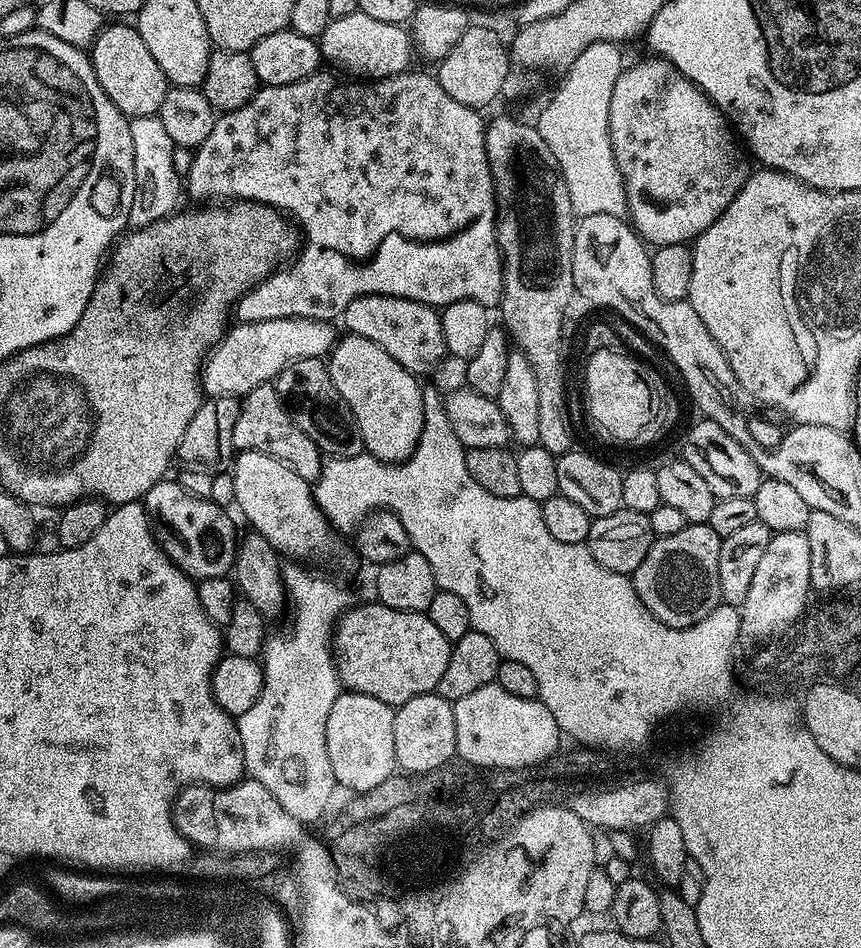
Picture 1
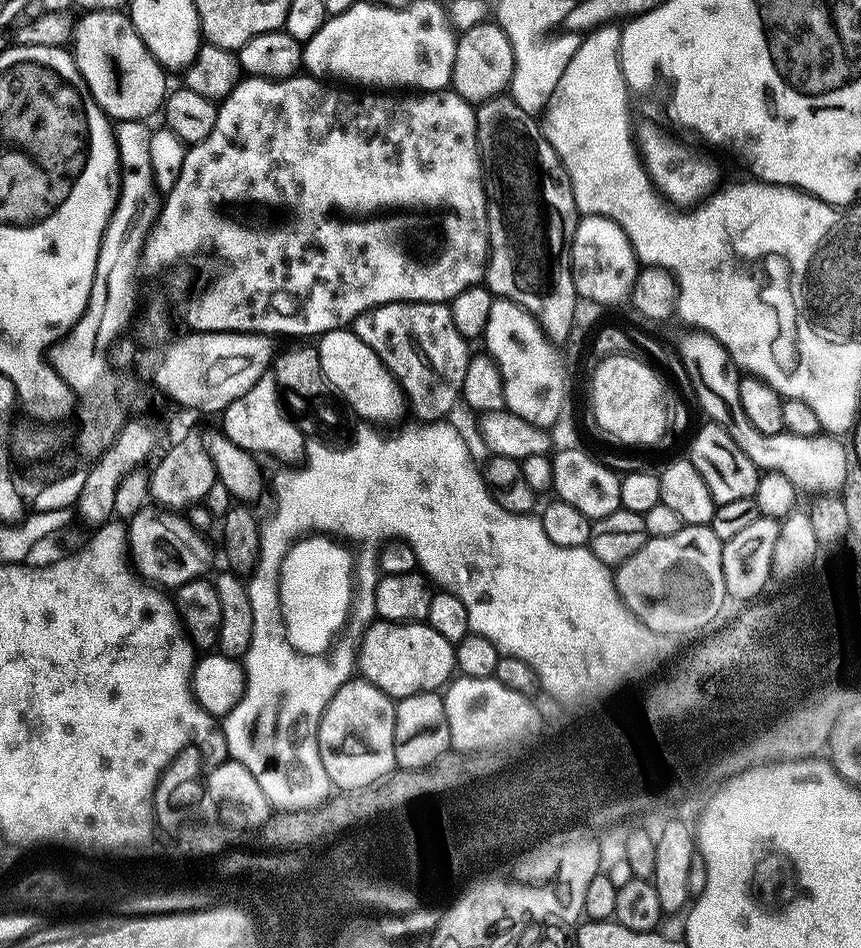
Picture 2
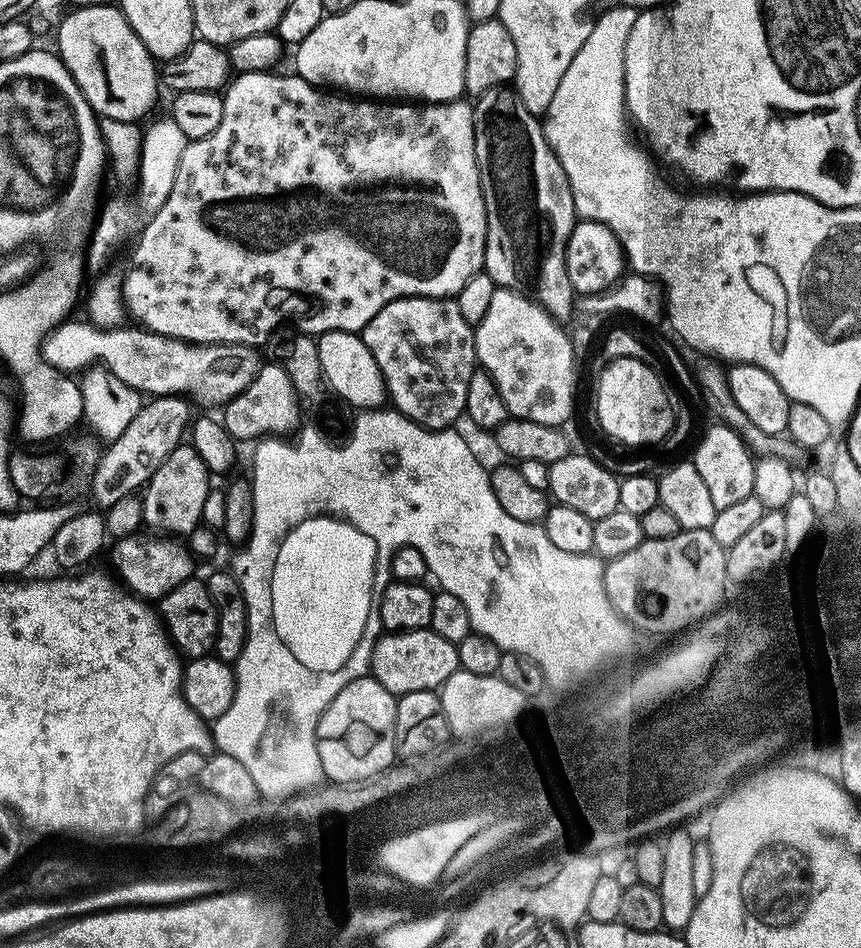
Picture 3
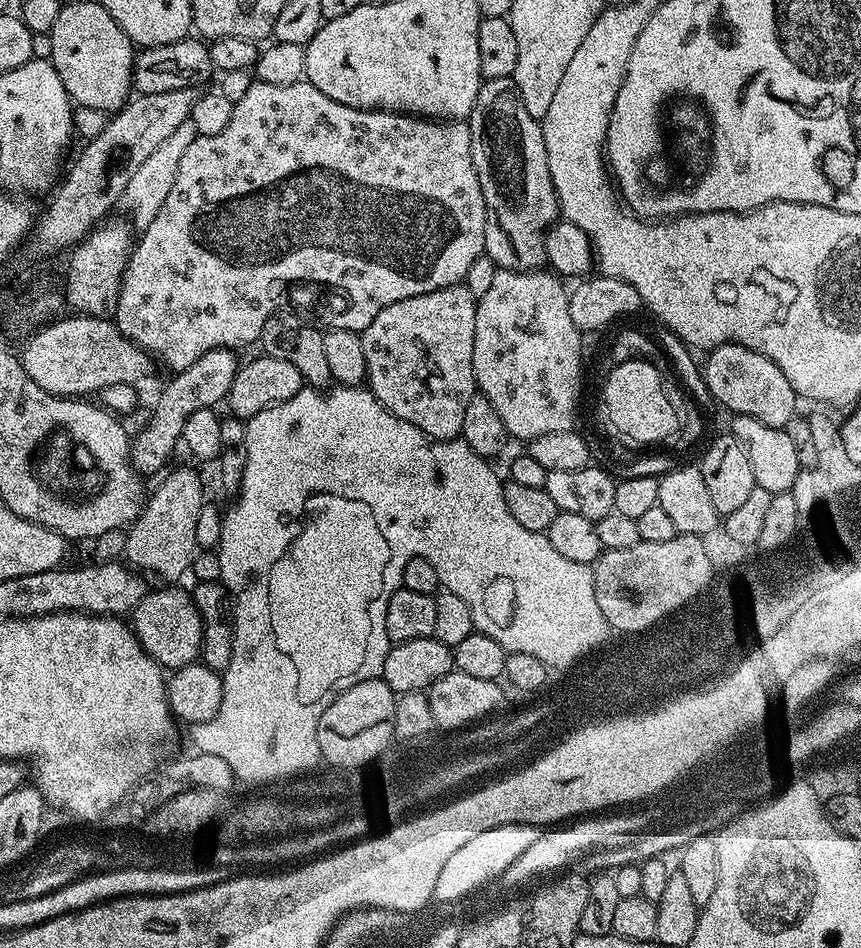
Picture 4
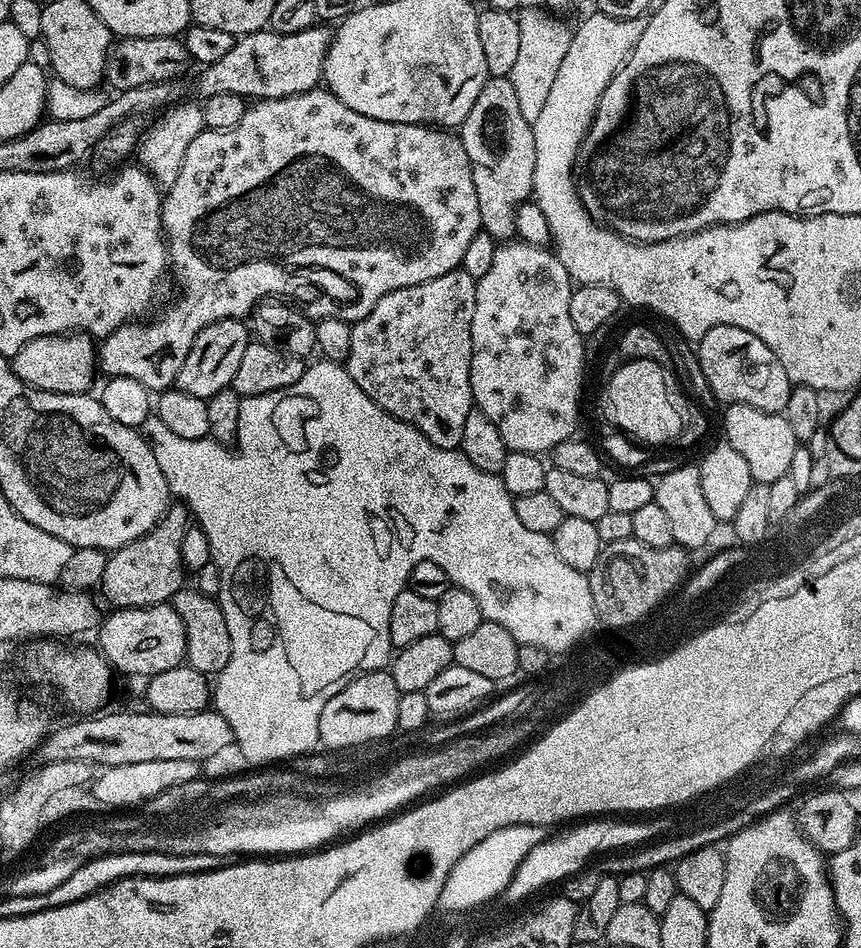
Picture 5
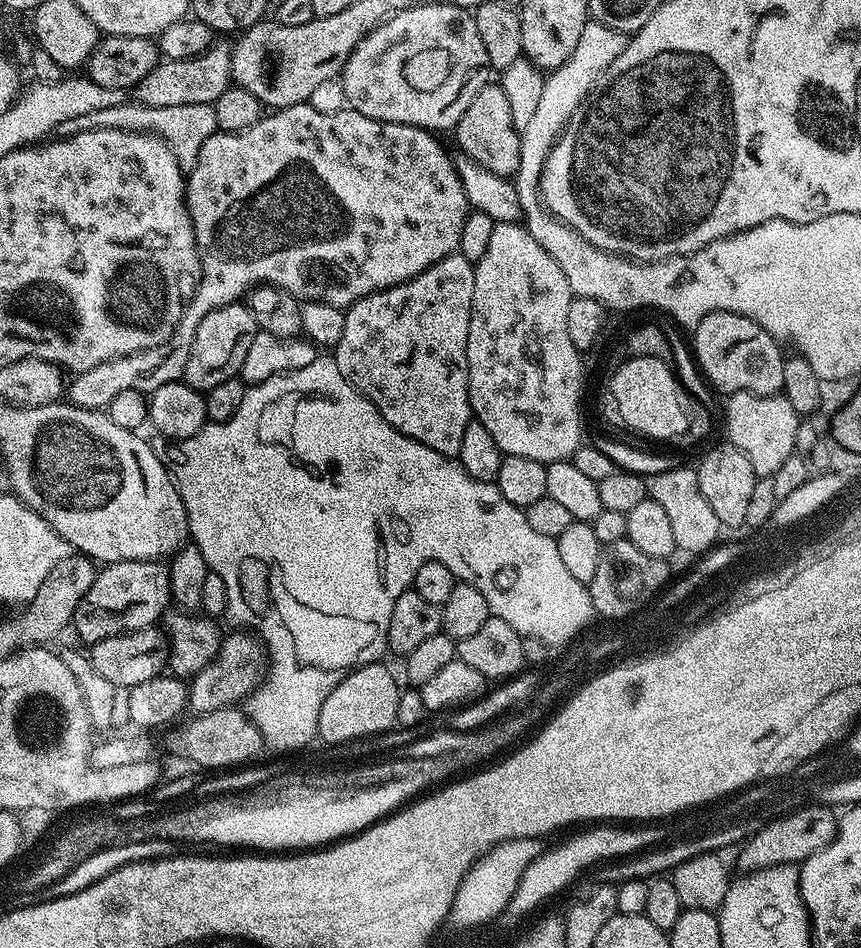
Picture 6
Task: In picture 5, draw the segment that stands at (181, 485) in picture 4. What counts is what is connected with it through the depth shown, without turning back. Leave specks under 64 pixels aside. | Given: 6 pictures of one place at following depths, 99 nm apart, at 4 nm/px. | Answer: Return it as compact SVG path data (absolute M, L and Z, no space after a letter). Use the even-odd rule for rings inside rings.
M176 502L169 507L168 511L157 524L152 527L146 535L138 538L132 544L127 544L117 548L115 552L108 556L105 573L99 582L99 591L104 591L106 599L112 603L113 609L117 608L145 608L155 604L166 604L171 601L172 596L185 587L186 569L182 558L182 534L190 527L190 513L183 503Z

